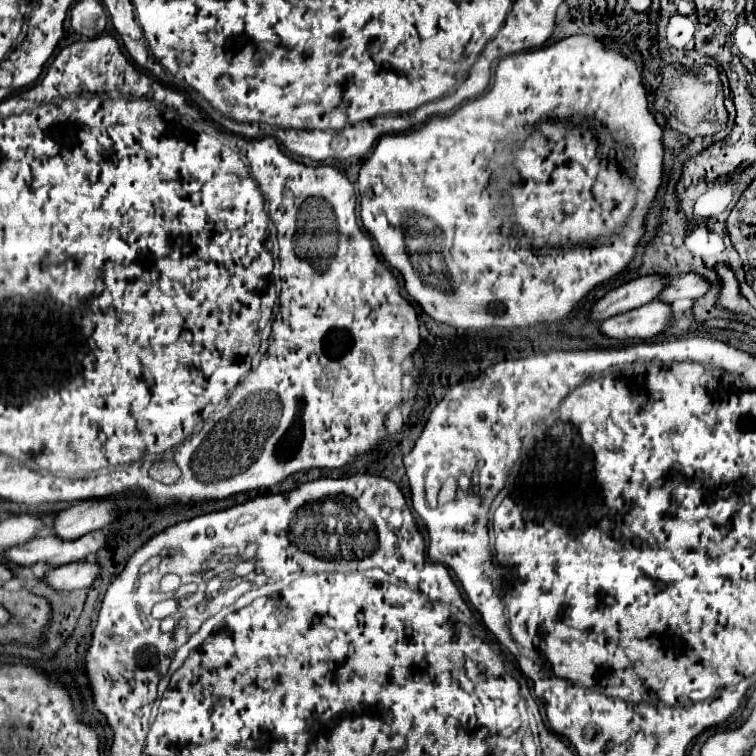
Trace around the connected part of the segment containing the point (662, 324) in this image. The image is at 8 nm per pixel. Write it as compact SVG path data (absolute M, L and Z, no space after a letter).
M652 300L636 310L630 310L600 322L598 328L604 336L616 338L616 340L628 340L628 338L648 340L666 328L666 322L670 320L670 316L672 314L668 304L660 300Z

